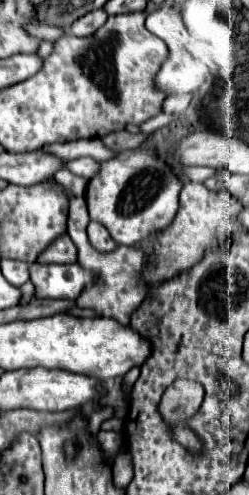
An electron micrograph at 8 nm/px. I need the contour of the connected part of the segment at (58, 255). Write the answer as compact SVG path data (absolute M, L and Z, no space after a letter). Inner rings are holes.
M67 232L61 234L61 236L57 236L57 238L49 244L49 252L45 250L45 252L37 258L39 264L45 264L47 260L49 260L49 262L75 262L75 260L77 260L77 248L73 246L73 242L71 242L71 238L69 238Z

